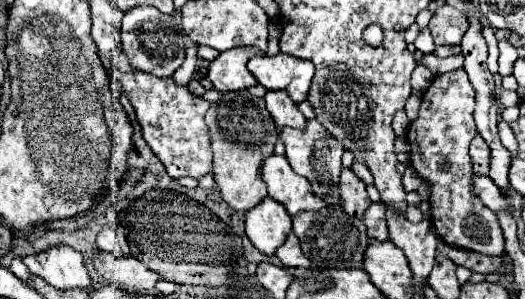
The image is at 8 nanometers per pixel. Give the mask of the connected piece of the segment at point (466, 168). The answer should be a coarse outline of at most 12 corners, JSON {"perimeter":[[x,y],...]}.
{"perimeter":[[435,75],[409,125],[431,219],[459,249],[501,257],[499,221],[471,191],[475,91]]}

